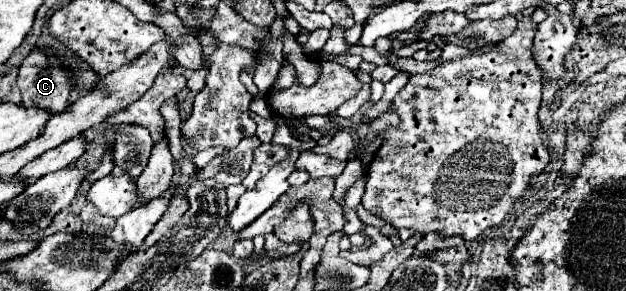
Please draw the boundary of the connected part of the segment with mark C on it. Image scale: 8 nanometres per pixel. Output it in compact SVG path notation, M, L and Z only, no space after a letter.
M34 49L20 65L18 87L26 109L44 109L52 115L68 107L70 77L58 65L58 57L48 49Z

